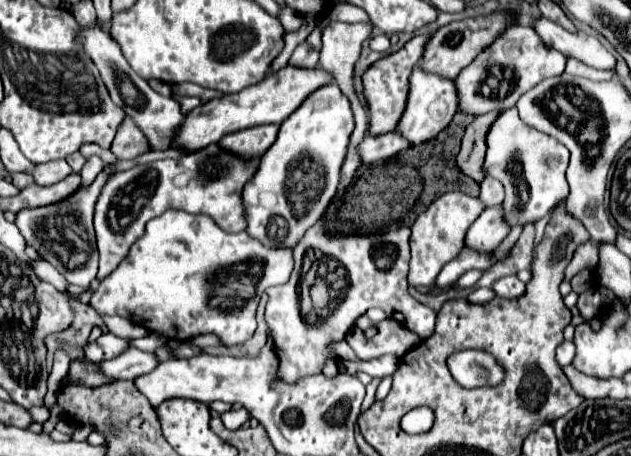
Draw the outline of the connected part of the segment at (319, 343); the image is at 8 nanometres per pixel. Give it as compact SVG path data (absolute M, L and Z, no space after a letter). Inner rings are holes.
M313 225L301 243L293 249L295 269L291 273L291 279L285 285L271 287L267 291L267 331L275 341L275 349L279 355L279 369L277 379L283 383L297 383L301 377L309 377L311 374L320 374L325 367L325 359L331 355L329 347L337 341L343 341L347 331L355 325L355 321L371 307L379 307L387 313L387 317L405 324L410 330L418 334L421 339L426 339L434 333L437 313L425 305L421 305L417 299L413 299L407 291L407 271L409 271L409 227L395 229L395 241L387 243L387 235L381 237L329 237L323 233L319 225ZM313 247L325 249L325 253L333 255L345 271L349 271L349 295L345 295L345 303L333 311L333 319L325 319L325 323L317 323L317 327L311 327L303 321L301 305L299 305L299 277L301 277L301 265L305 251ZM395 249L395 255L385 255Z

